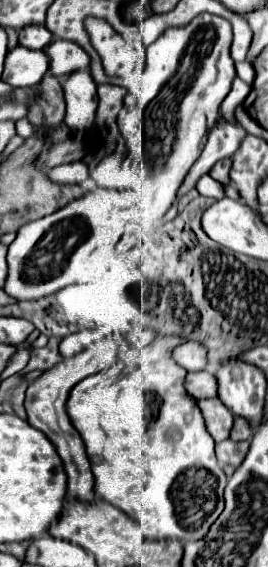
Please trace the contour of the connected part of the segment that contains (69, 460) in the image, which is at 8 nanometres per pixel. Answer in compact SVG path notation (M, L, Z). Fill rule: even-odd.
M123 336L103 338L101 342L95 342L93 346L85 348L77 356L63 358L57 366L45 370L37 380L33 380L27 386L27 392L25 392L25 410L27 410L29 424L35 426L37 430L41 430L55 444L63 464L65 464L65 472L67 472L67 496L77 502L83 502L83 504L95 504L97 494L93 490L93 474L91 474L87 454L85 454L85 446L81 444L81 436L77 432L73 432L73 426L65 414L65 398L69 396L69 390L81 378L113 366L125 348L127 348L127 344L125 344Z

